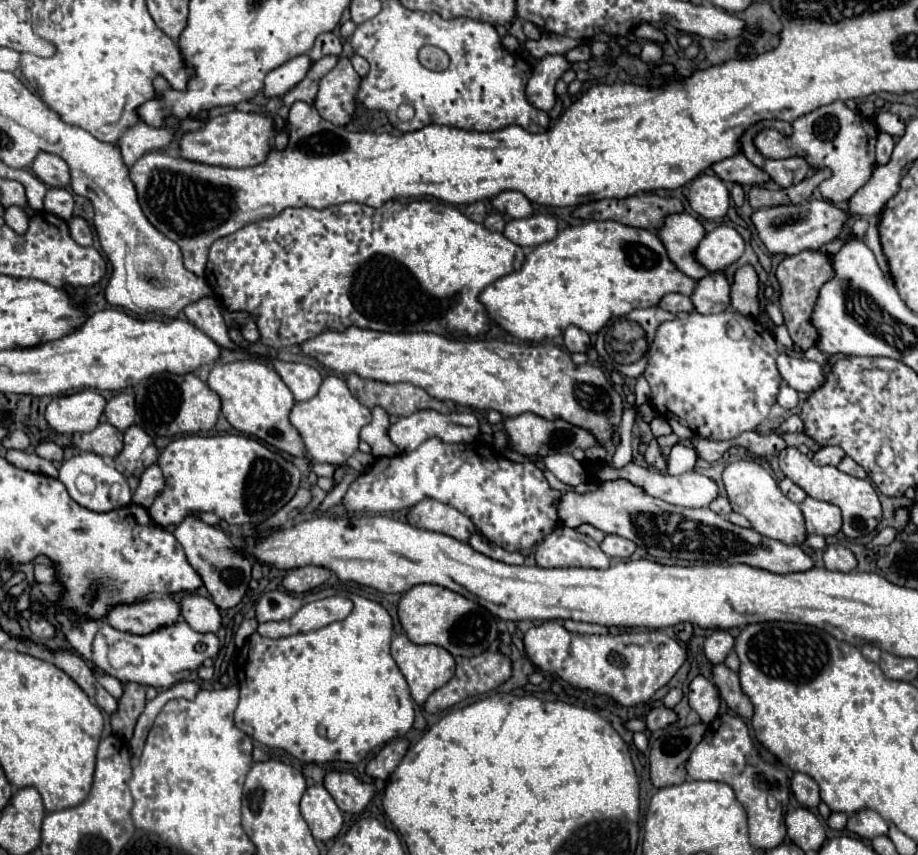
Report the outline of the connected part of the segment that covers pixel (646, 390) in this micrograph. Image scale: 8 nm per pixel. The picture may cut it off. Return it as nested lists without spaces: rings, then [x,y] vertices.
[[[638,378],[638,382],[636,382],[636,404],[640,406],[648,398],[650,398],[650,386],[648,386],[648,382],[644,378]]]

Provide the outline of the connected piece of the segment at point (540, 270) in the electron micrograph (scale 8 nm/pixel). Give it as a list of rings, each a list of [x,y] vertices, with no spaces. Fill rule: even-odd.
[[[606,220],[564,228],[554,240],[536,246],[526,256],[520,270],[502,276],[486,290],[482,290],[480,302],[486,306],[488,318],[502,326],[508,334],[528,342],[542,342],[546,338],[560,336],[570,324],[586,330],[588,334],[596,334],[614,316],[624,316],[634,308],[658,306],[660,298],[668,292],[690,296],[694,286],[696,280],[684,276],[674,268],[674,264],[666,256],[662,242],[652,230],[632,228],[614,220]]]

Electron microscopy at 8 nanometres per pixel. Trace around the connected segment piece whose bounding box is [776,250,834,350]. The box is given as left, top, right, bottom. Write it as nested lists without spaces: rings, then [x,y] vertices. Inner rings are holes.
[[[804,250],[804,252],[796,254],[796,256],[788,256],[776,268],[776,278],[778,278],[780,290],[782,290],[780,308],[782,308],[782,314],[784,314],[784,324],[786,324],[788,332],[790,332],[794,344],[800,350],[808,350],[816,342],[816,330],[810,324],[810,314],[812,314],[814,304],[816,304],[818,290],[832,276],[834,276],[834,270],[830,266],[828,256],[824,256],[820,252],[814,252],[814,250]]]

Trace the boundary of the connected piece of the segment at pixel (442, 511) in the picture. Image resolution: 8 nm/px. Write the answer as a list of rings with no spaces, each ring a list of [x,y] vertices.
[[[426,498],[426,500],[418,502],[414,508],[410,508],[408,522],[414,528],[440,532],[440,534],[452,536],[460,542],[468,540],[468,536],[476,530],[468,516],[464,516],[456,508],[442,504],[438,500],[432,500],[432,498]]]

